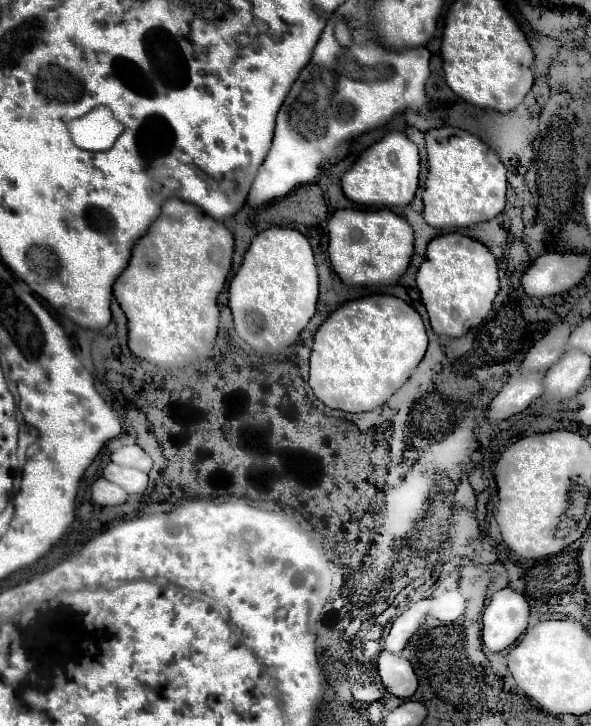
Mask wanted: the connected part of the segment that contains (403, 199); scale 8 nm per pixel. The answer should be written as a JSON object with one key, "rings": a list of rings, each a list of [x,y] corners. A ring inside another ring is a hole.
{"rings":[[[388,132],[372,144],[342,176],[342,190],[348,200],[362,206],[408,206],[418,190],[420,158],[416,144],[404,132]]]}

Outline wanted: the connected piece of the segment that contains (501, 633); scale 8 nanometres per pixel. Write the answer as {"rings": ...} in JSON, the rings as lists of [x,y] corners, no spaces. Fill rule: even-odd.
{"rings":[[[504,588],[494,592],[484,610],[482,640],[486,650],[502,652],[510,648],[528,626],[530,604],[524,594]]]}

